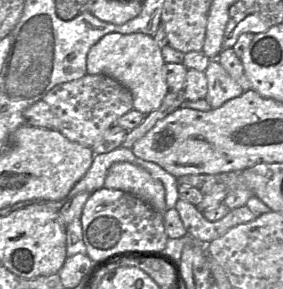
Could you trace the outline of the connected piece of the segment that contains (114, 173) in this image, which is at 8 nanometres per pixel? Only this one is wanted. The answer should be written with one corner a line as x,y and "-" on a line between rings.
116,162
108,169
104,188
131,193
161,214
167,211
165,188
146,169
128,162

